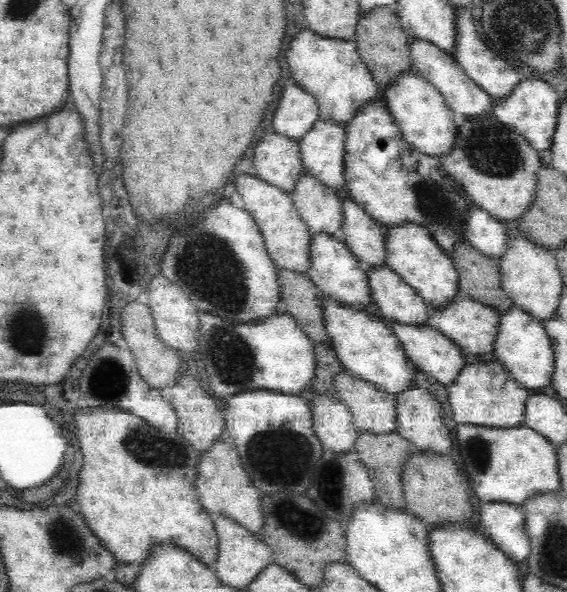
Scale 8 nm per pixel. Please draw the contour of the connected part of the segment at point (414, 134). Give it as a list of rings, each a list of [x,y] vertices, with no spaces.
[[[413,69],[399,74],[385,89],[385,105],[402,133],[401,140],[406,148],[437,157],[451,149],[457,127],[454,111],[449,109],[441,92],[426,77]]]

